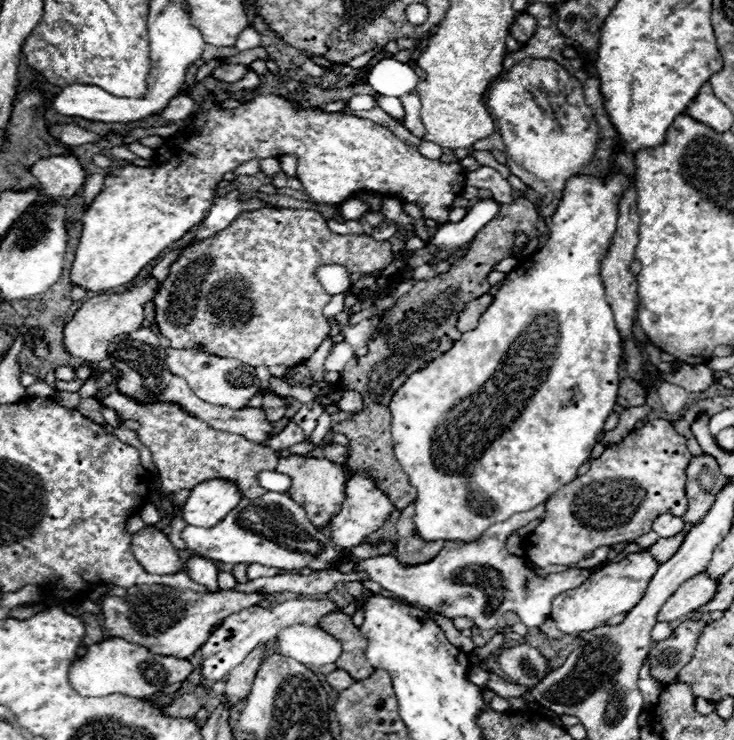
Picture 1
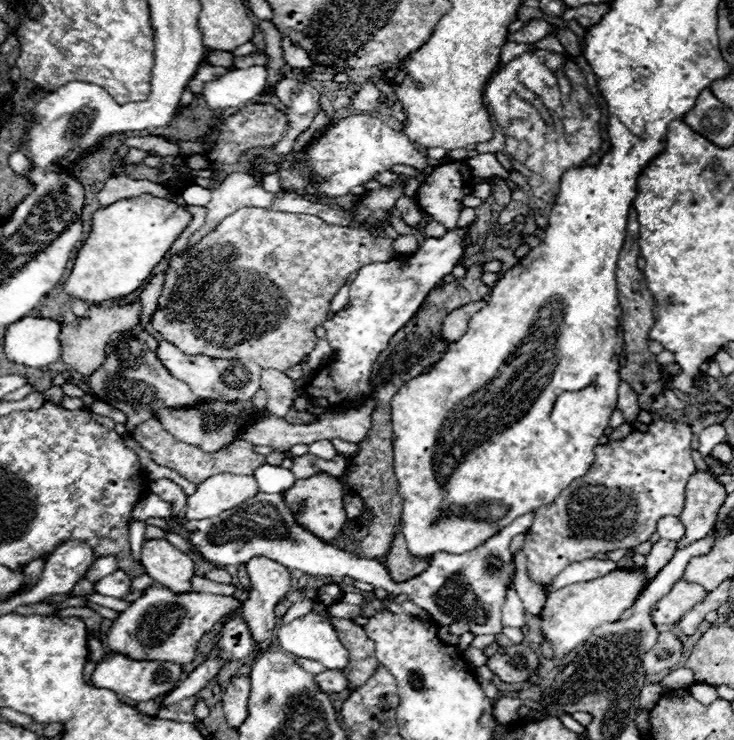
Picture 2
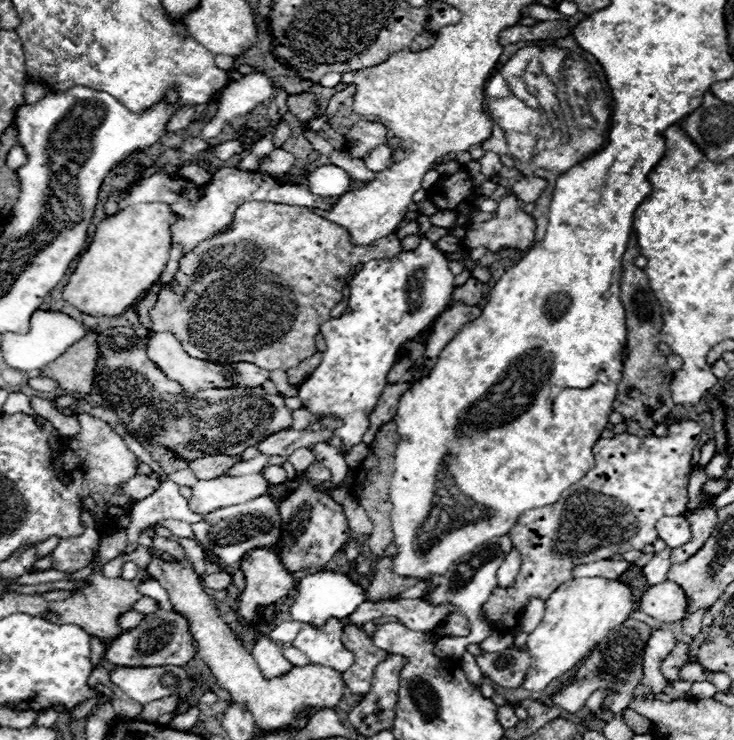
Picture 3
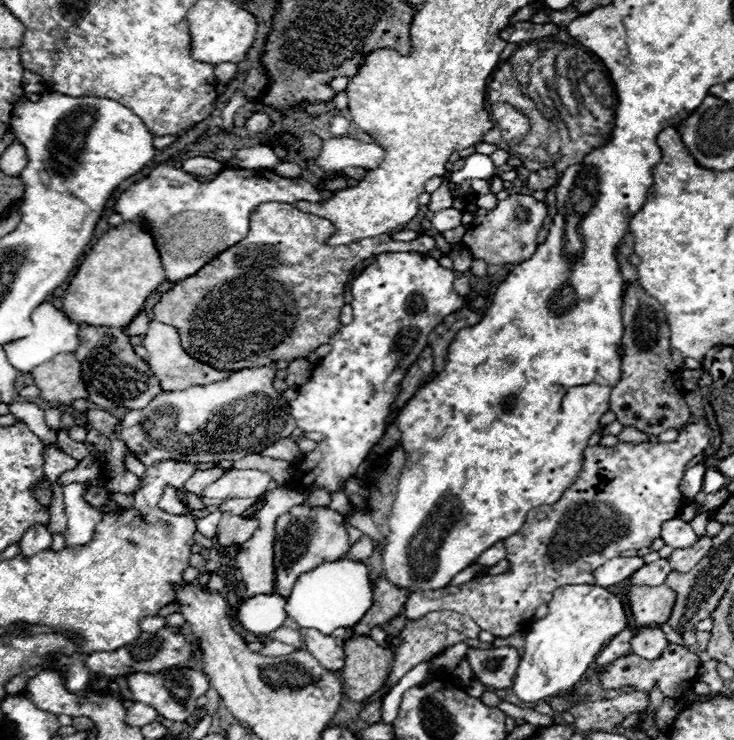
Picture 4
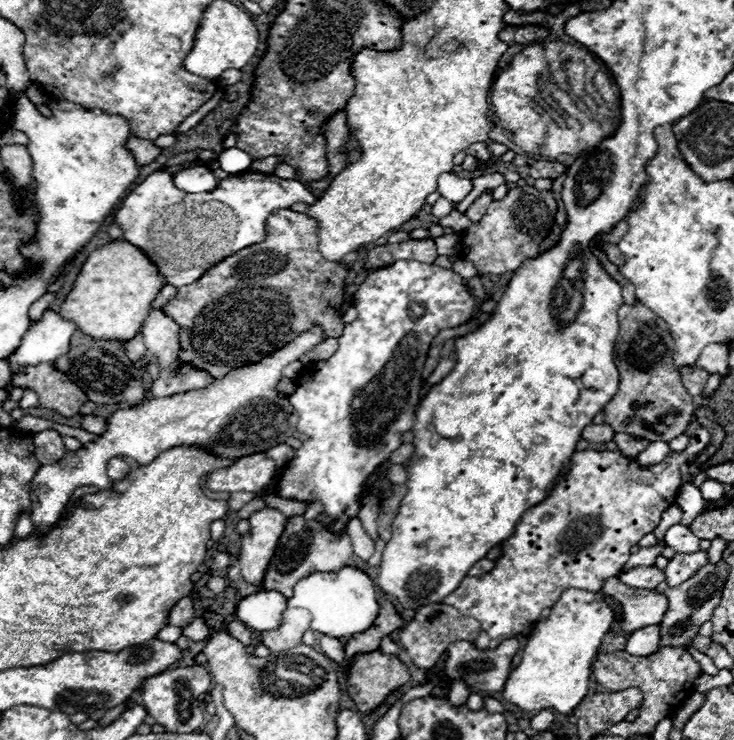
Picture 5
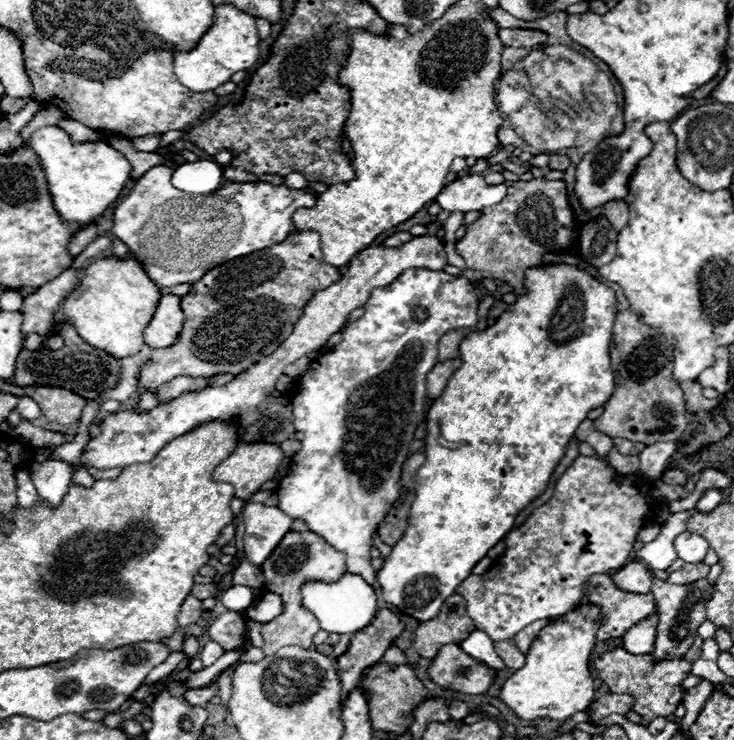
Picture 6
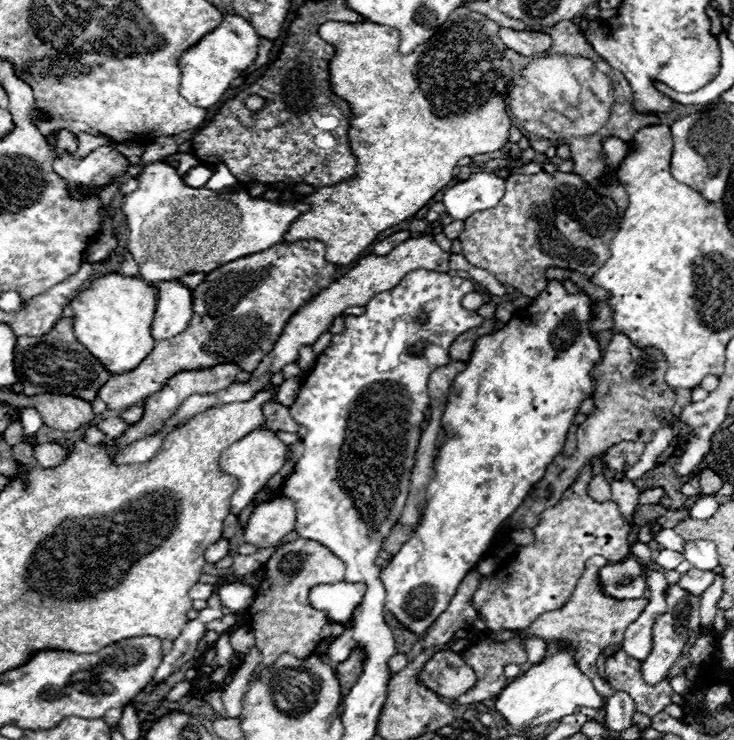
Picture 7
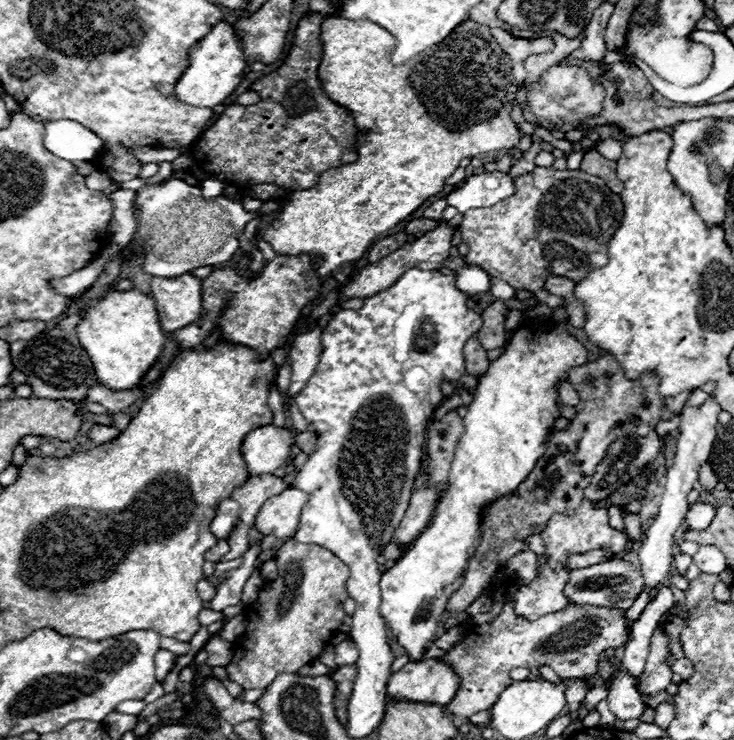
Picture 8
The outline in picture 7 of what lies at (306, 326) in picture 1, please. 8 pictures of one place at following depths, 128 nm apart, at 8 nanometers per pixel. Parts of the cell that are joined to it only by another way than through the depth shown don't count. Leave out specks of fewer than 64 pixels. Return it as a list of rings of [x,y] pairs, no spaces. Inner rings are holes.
[[[300,240],[288,246],[276,244],[208,272],[204,282],[192,290],[194,314],[190,326],[174,338],[160,340],[156,350],[136,370],[112,376],[98,390],[98,398],[108,410],[122,412],[158,392],[180,370],[236,362],[242,370],[254,372],[262,358],[274,350],[290,316],[328,288],[334,282],[334,274],[336,266],[326,262],[324,244],[318,240]]]

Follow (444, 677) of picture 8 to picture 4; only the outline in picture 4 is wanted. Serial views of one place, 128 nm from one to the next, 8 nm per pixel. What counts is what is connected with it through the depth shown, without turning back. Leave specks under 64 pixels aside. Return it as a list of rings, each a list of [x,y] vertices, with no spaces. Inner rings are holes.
[[[514,646],[502,648],[468,648],[466,660],[472,668],[472,674],[486,688],[510,688],[516,668],[520,664],[518,650]]]

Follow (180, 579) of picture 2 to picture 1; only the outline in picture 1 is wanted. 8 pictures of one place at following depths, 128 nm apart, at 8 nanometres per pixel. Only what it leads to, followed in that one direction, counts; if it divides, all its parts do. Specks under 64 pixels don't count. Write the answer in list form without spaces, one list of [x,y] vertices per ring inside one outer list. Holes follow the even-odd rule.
[[[146,526],[132,536],[132,550],[134,558],[150,574],[164,576],[184,570],[184,560],[180,558],[180,552],[170,544],[162,530],[156,530],[154,526]]]

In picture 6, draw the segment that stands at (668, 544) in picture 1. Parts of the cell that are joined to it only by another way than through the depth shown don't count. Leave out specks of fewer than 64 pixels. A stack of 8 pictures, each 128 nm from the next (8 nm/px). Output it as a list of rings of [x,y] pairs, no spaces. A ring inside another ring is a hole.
[[[628,562],[612,574],[612,580],[620,590],[634,594],[648,594],[652,586],[652,574],[642,562]]]

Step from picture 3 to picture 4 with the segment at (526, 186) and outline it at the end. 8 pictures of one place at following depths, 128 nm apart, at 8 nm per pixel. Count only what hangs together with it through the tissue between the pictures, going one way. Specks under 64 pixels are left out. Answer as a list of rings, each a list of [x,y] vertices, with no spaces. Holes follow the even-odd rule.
[[[542,168],[538,172],[528,174],[526,186],[532,190],[548,190],[550,186],[554,186],[558,180],[558,172],[554,168]]]

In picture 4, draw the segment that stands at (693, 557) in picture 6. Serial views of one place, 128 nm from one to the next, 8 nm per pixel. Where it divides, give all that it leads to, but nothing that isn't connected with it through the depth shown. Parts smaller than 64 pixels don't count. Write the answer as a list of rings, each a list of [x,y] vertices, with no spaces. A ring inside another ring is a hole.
[[[672,518],[672,520],[664,522],[662,532],[660,532],[660,538],[662,538],[668,546],[672,546],[674,550],[676,550],[676,548],[690,548],[690,546],[694,546],[696,540],[698,540],[698,536],[694,534],[692,526],[686,524],[686,522],[682,522],[682,520],[678,520],[678,518]]]

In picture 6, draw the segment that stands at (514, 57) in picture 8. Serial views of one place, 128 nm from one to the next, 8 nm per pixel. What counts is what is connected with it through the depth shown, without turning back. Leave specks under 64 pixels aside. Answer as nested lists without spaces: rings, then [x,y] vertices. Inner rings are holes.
[[[498,30],[504,46],[514,48],[534,48],[546,42],[546,34],[540,30]]]

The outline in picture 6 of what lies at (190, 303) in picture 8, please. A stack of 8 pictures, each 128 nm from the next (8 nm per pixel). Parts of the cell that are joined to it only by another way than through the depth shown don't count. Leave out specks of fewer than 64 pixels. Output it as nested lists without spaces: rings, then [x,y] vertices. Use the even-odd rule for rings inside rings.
[[[164,294],[156,306],[154,318],[144,330],[144,342],[150,348],[166,348],[176,342],[184,324],[184,312],[180,306],[180,296]]]

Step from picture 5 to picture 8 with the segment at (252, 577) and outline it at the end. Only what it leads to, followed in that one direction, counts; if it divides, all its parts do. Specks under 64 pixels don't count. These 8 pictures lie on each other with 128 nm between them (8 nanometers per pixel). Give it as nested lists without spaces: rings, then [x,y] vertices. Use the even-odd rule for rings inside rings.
[[[286,488],[282,494],[272,496],[264,502],[256,516],[254,528],[268,536],[274,534],[276,538],[290,538],[300,524],[300,512],[308,502],[308,494],[296,488]]]

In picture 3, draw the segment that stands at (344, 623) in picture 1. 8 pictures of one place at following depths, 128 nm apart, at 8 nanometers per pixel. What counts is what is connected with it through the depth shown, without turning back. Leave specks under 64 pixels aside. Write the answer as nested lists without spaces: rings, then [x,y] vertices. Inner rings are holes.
[[[352,624],[344,628],[342,644],[354,654],[354,664],[342,674],[342,680],[352,694],[366,694],[376,666],[388,658],[388,652],[376,648],[372,638],[362,628]]]

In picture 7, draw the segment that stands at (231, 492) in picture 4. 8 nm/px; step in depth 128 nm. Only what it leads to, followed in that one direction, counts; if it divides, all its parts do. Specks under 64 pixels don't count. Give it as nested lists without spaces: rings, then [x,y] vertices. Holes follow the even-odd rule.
[[[264,428],[252,430],[252,434],[246,434],[244,438],[240,438],[240,442],[224,450],[224,454],[220,456],[220,468],[238,478],[238,488],[236,494],[232,494],[232,502],[230,502],[232,514],[238,516],[250,504],[254,494],[284,466],[286,456],[288,456],[288,446],[274,432]]]

